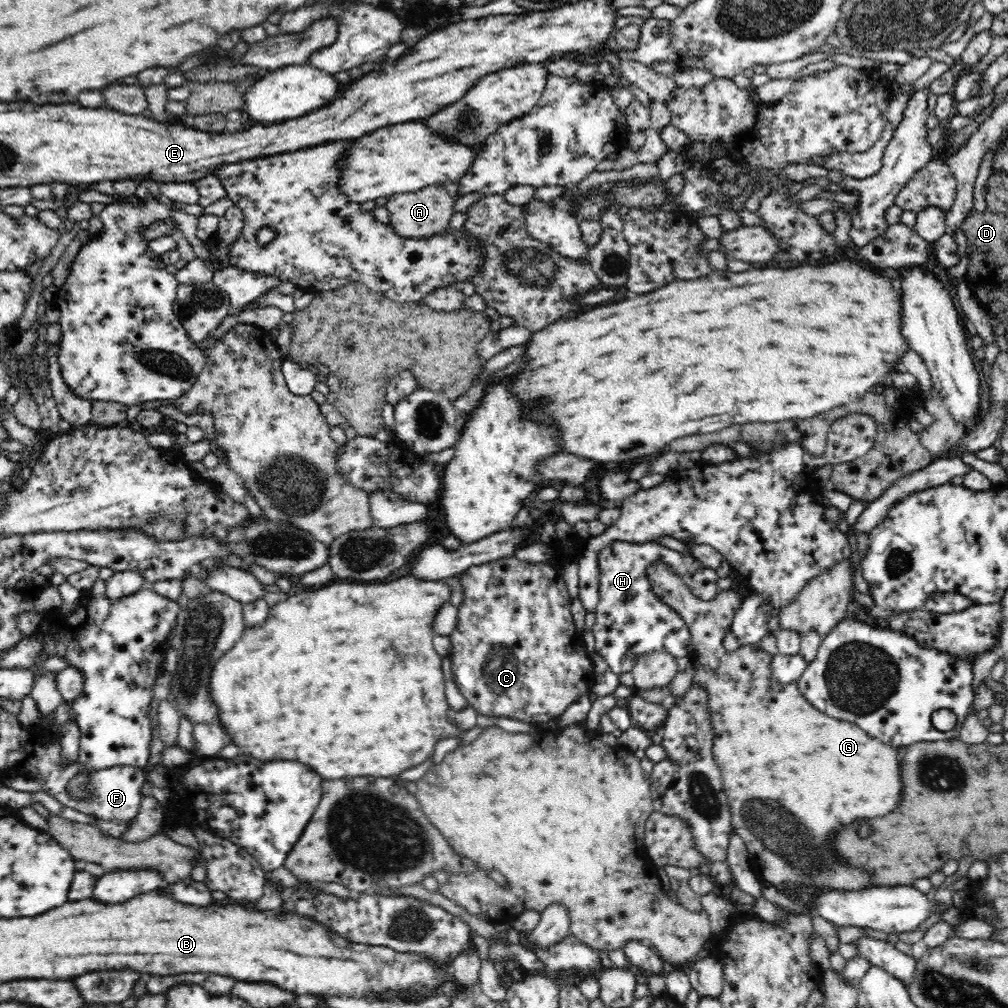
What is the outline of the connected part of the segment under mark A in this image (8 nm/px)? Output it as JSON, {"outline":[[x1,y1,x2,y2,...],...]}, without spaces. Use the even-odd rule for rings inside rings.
{"outline":[[430,185,416,192,405,192,391,195,385,209,389,211,388,223,393,226,394,232,403,237,428,238,448,228,454,210,455,197,448,193,444,185]]}

